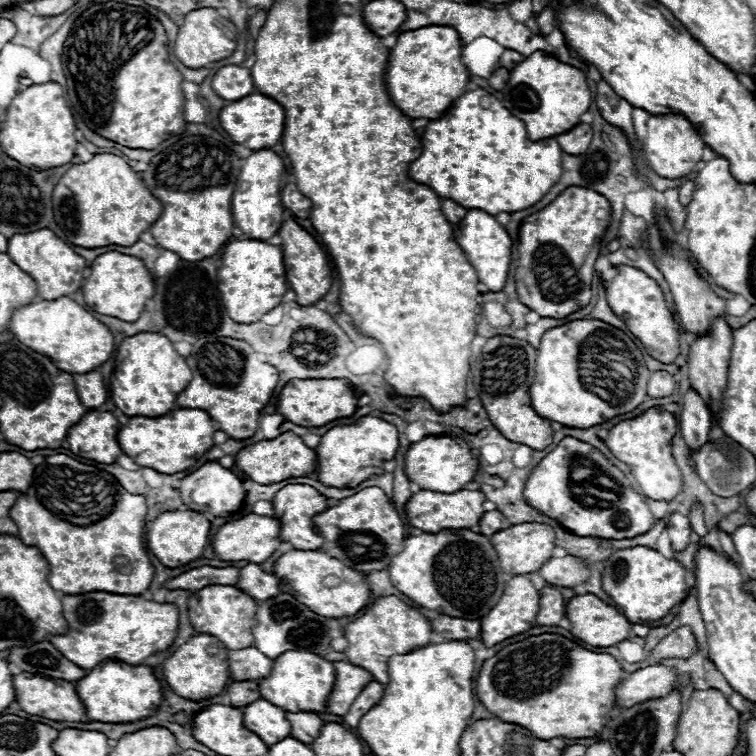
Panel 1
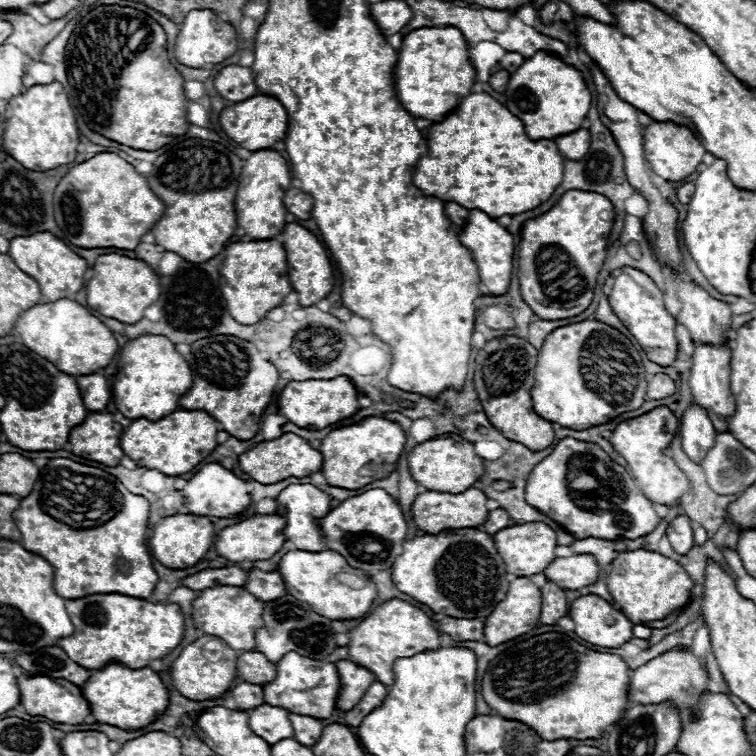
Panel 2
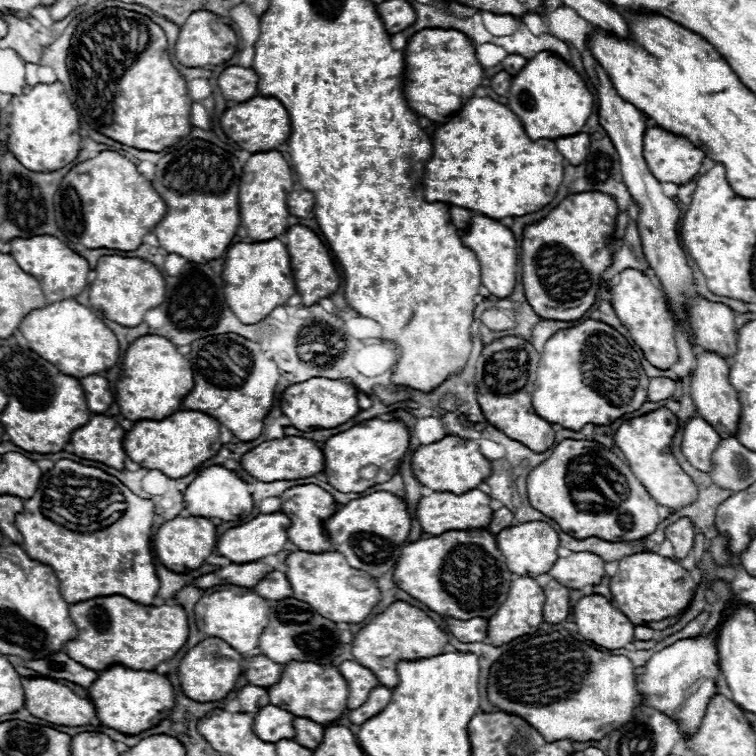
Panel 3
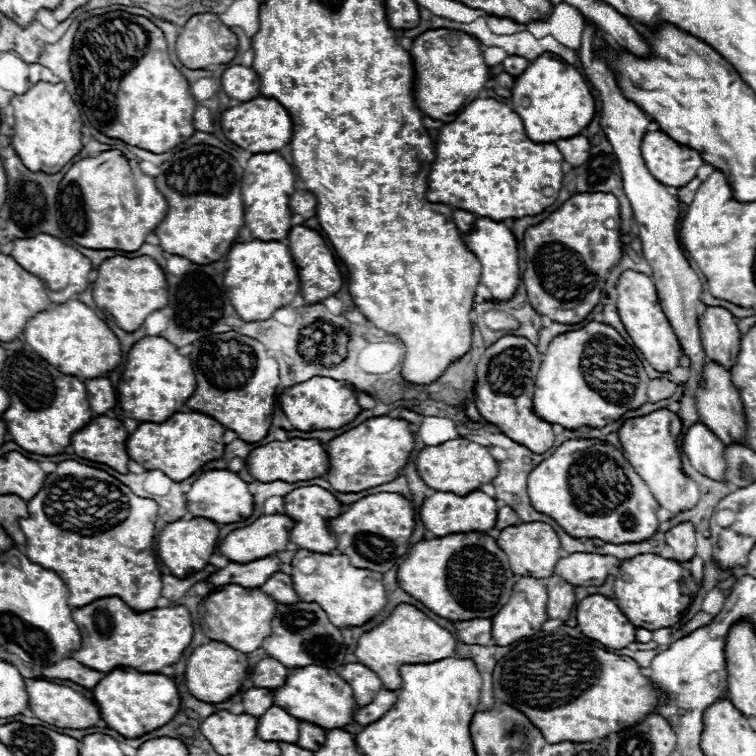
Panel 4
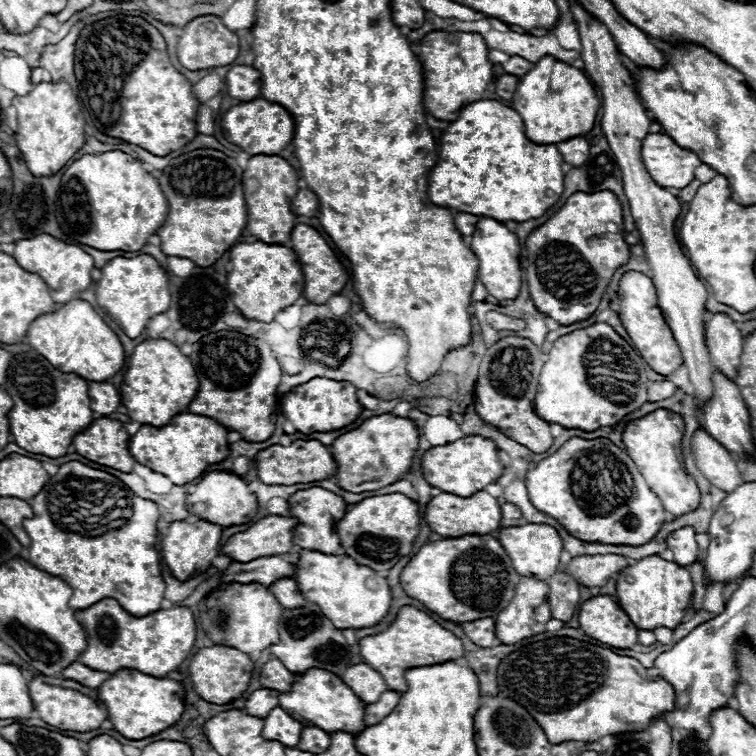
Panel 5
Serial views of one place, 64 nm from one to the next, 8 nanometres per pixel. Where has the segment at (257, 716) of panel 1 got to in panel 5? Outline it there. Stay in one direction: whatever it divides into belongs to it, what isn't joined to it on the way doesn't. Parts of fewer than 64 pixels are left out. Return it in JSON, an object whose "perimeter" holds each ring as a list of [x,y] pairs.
{"perimeter":[[[274,708],[266,718],[264,718],[264,738],[266,740],[280,740],[284,746],[296,746],[300,742],[300,732],[302,724],[288,716],[282,708]]]}

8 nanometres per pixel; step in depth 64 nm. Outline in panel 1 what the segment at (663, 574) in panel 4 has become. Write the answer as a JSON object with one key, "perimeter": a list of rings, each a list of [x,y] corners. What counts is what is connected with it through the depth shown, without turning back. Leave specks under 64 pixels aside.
{"perimeter":[[[622,548],[612,552],[612,556],[604,564],[602,588],[614,600],[616,608],[634,624],[664,618],[676,604],[680,604],[688,596],[684,566],[678,560],[666,558],[652,548]]]}

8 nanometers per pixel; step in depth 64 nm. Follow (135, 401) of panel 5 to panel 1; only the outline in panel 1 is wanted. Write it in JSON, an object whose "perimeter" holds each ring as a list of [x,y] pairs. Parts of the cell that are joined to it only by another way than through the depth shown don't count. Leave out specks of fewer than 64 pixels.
{"perimeter":[[[140,332],[136,336],[126,336],[114,356],[114,374],[110,380],[110,398],[126,416],[164,416],[176,404],[176,396],[192,380],[192,372],[186,358],[180,356],[172,342],[158,332]]]}

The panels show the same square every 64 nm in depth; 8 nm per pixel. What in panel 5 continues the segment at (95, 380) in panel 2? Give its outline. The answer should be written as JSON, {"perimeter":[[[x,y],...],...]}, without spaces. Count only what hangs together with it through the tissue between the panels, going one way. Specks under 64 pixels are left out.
{"perimeter":[[[90,382],[88,396],[96,416],[108,416],[120,408],[120,394],[110,382]]]}

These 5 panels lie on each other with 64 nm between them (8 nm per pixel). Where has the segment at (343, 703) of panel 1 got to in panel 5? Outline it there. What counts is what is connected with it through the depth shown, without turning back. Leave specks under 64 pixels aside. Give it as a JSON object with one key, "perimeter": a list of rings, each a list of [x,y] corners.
{"perimeter":[[[354,664],[348,666],[346,672],[340,676],[354,692],[356,696],[360,696],[360,700],[364,700],[366,704],[372,704],[380,698],[382,692],[388,690],[386,682],[382,680],[382,676],[372,670],[368,664]]]}

